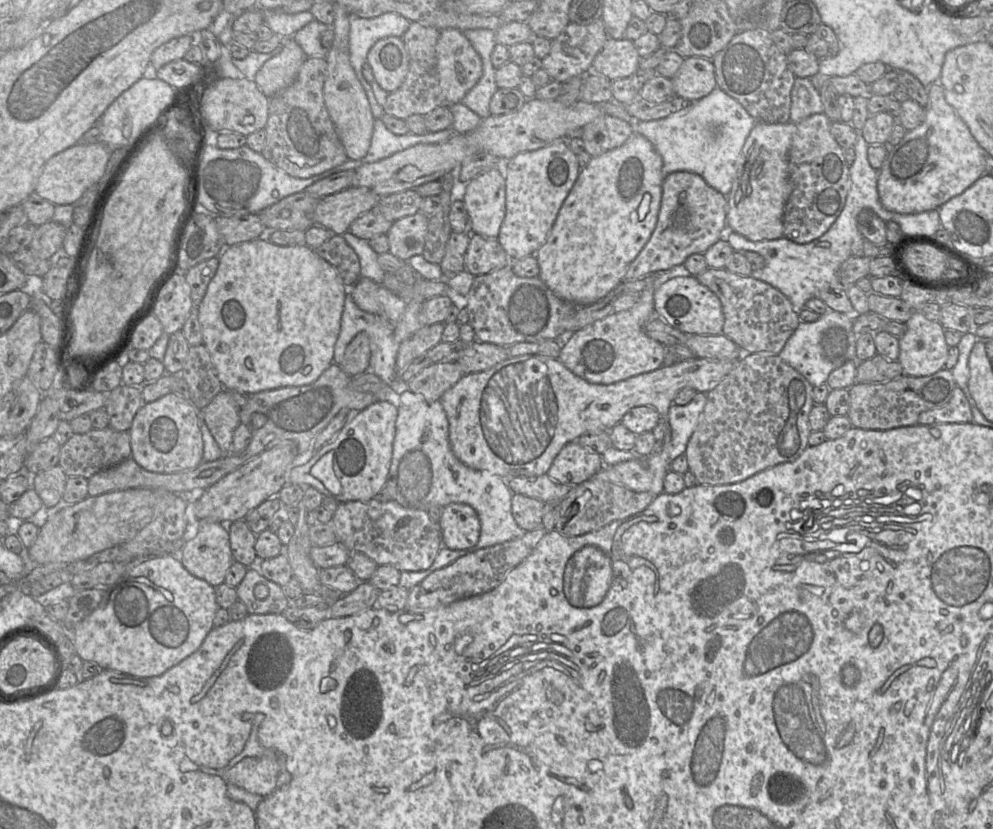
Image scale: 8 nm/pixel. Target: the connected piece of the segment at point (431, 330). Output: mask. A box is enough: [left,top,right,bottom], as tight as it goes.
[396,323,445,376]

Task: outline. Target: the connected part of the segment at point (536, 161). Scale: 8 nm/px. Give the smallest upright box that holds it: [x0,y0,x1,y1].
[497,140,578,261]

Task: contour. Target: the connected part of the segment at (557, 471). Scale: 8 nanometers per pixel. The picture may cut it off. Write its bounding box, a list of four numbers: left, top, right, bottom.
[547,441,604,486]

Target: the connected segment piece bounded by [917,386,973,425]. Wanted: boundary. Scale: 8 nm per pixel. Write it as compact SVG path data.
M956 386L950 401L945 406L921 413L917 424L958 424L972 423L972 421L973 415L970 404L963 390Z

